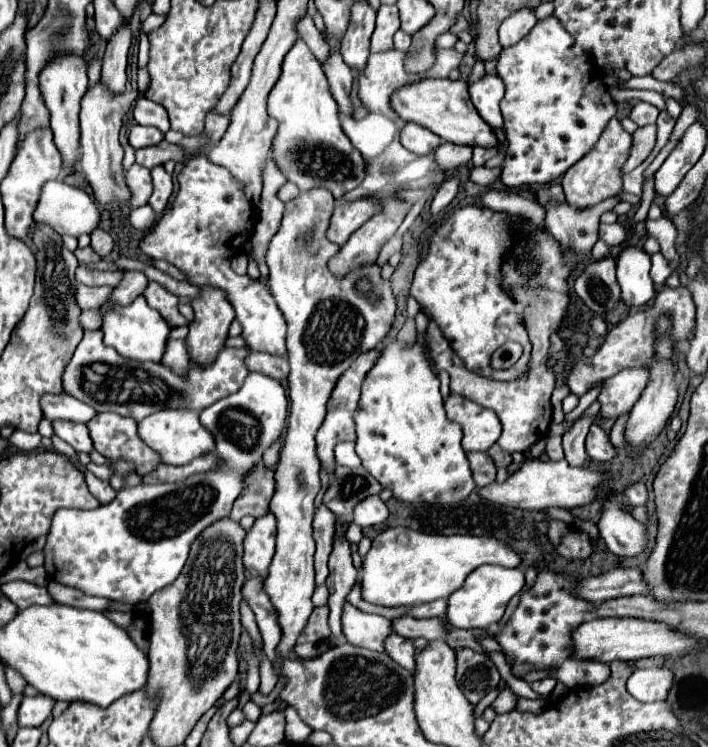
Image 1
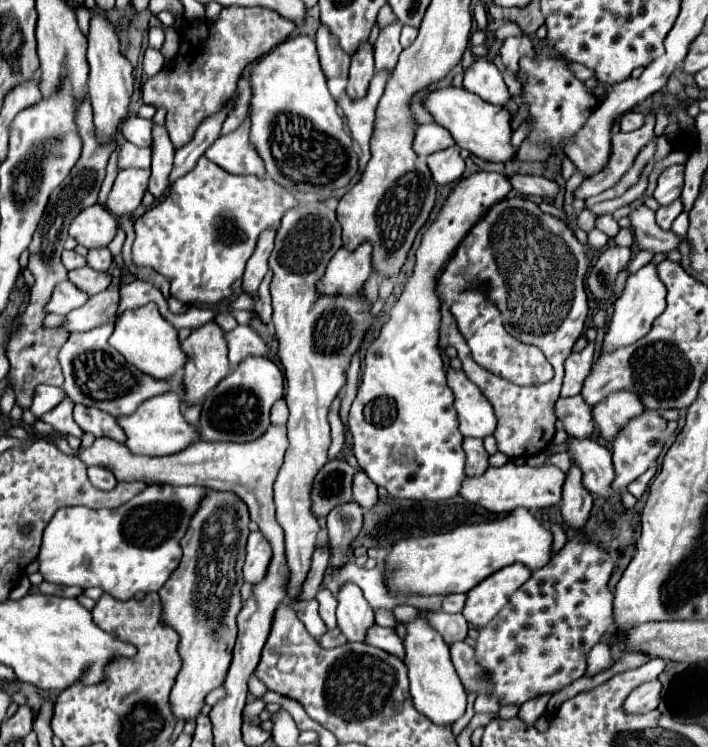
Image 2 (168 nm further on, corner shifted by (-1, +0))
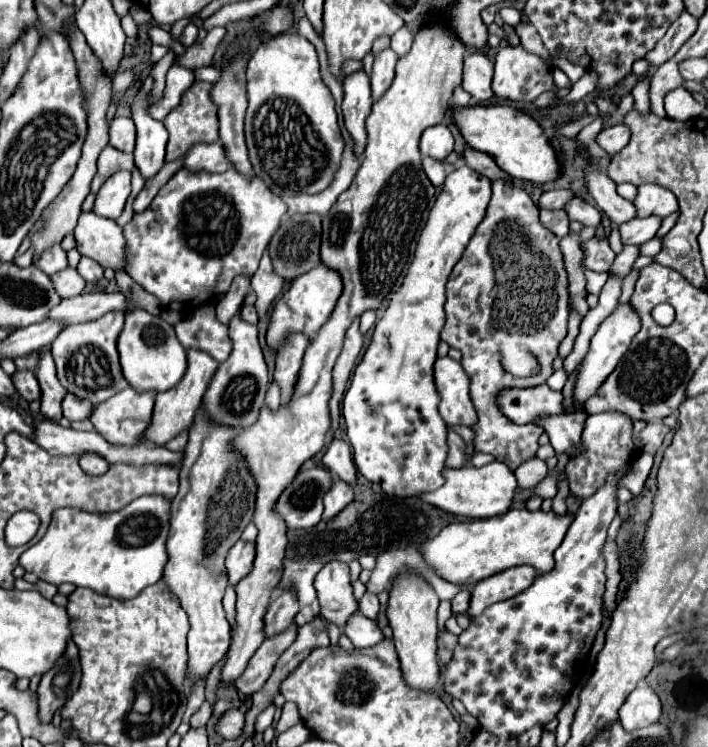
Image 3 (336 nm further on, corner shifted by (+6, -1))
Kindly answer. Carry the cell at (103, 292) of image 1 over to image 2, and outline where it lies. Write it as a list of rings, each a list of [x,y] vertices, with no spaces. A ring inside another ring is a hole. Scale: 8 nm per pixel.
[[[64,280],[56,284],[56,290],[52,292],[52,298],[48,300],[46,310],[52,314],[68,314],[74,308],[80,308],[86,300],[88,300],[88,294],[76,288],[70,280]]]

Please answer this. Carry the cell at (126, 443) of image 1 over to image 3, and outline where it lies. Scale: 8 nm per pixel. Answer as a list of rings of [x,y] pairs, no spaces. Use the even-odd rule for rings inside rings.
[[[65,395],[63,399],[63,417],[67,421],[85,421],[93,413],[93,405],[89,401],[77,399],[75,395]]]

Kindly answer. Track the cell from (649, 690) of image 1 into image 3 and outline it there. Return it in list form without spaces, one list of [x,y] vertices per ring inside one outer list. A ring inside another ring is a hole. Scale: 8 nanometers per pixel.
[[[637,685],[619,709],[619,721],[625,731],[645,727],[661,717],[661,703],[649,685]]]

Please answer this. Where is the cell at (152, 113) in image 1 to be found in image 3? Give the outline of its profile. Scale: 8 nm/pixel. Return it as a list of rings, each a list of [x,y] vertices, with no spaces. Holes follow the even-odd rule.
[[[177,63],[171,65],[171,69],[166,74],[166,87],[161,98],[161,103],[149,107],[149,115],[153,119],[163,121],[163,117],[171,111],[171,109],[179,105],[182,94],[187,87],[191,87],[191,83],[195,81],[195,75],[191,69],[185,69]]]

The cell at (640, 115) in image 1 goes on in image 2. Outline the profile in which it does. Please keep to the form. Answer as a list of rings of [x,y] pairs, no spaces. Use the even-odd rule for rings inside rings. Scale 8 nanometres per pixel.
[[[626,112],[620,118],[620,130],[622,132],[632,132],[632,130],[640,128],[642,124],[644,124],[644,114],[640,114],[640,112]]]

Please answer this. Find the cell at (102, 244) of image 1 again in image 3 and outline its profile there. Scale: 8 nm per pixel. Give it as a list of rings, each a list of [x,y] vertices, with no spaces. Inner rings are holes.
[[[81,257],[79,265],[77,265],[77,271],[83,275],[83,279],[85,279],[87,283],[97,281],[97,279],[103,277],[103,267],[101,267],[97,261],[89,259],[89,257]]]

